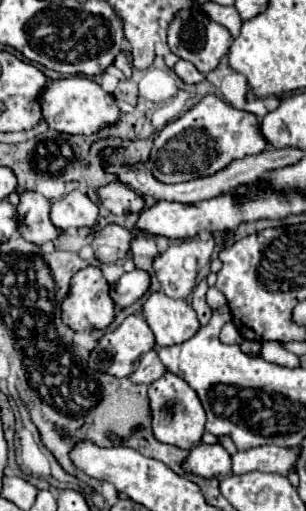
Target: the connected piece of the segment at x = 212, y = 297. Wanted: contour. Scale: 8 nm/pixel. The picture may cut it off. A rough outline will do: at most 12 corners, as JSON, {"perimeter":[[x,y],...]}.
{"perimeter":[[216,287],[206,293],[206,303],[212,311],[228,305]]}

